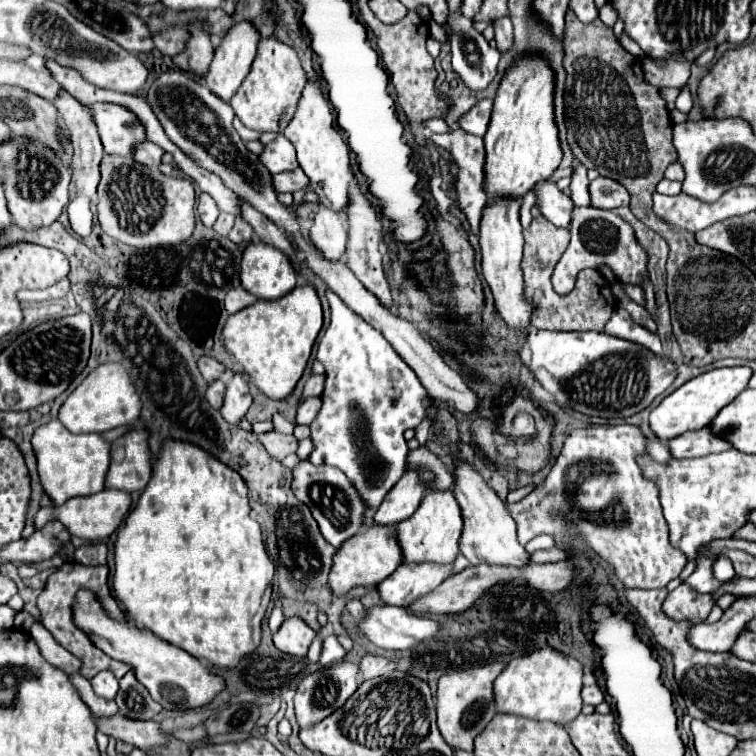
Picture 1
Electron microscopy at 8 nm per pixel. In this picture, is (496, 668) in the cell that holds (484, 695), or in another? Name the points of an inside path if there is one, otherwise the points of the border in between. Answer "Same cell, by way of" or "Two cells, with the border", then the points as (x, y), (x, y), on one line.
Same cell, by way of (482, 693)

